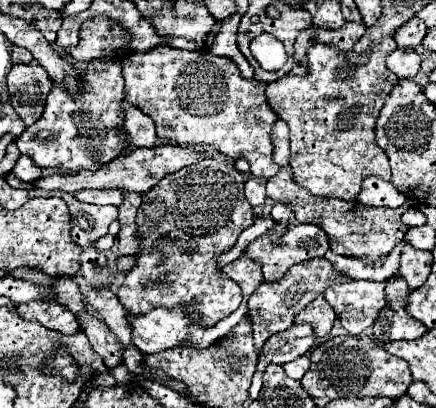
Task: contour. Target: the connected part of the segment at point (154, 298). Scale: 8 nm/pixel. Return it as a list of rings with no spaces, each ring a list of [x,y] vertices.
[[[207,156],[205,160],[195,162],[171,176],[165,176],[155,188],[143,194],[143,204],[137,212],[137,226],[141,236],[141,254],[137,256],[137,266],[125,274],[125,282],[119,288],[117,296],[127,312],[143,314],[157,306],[175,308],[191,306],[191,316],[203,320],[205,326],[213,326],[217,320],[229,316],[241,304],[241,288],[237,282],[221,276],[217,268],[217,258],[229,250],[237,236],[249,228],[255,220],[253,206],[245,200],[243,194],[243,174],[225,156]]]

